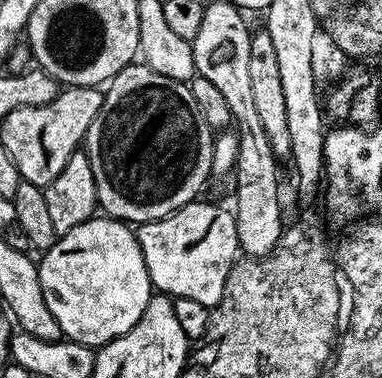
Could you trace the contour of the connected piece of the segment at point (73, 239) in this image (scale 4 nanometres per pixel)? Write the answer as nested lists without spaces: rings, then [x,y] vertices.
[[[94,215],[60,236],[55,246],[46,250],[42,257],[43,261],[40,260],[38,266],[45,303],[49,311],[53,311],[53,319],[57,319],[63,337],[68,341],[90,347],[109,344],[135,326],[153,296],[153,286],[141,255],[139,238],[136,230],[126,221]]]

